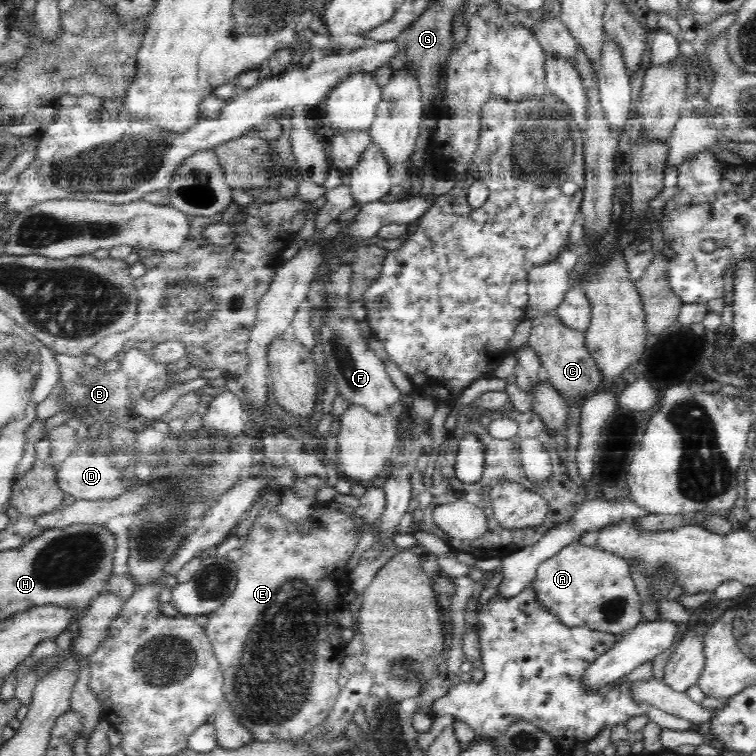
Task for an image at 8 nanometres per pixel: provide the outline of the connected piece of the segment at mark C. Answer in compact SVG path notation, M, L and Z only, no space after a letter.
M555 312L534 316L530 332L526 344L534 349L542 367L546 368L548 382L564 399L565 396L576 398L577 395L586 395L587 398L602 387L603 377L596 360L586 348L584 332L564 325Z

